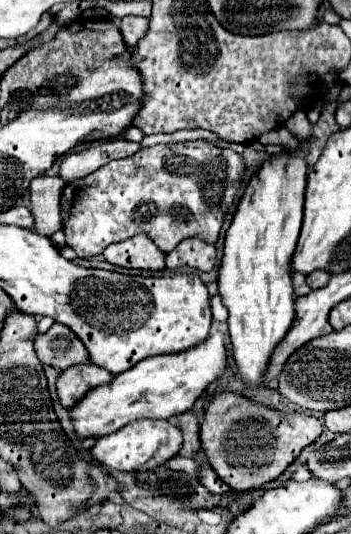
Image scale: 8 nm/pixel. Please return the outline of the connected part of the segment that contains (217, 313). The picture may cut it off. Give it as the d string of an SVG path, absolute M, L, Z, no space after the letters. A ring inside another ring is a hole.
M215 294L211 298L211 308L213 308L213 320L217 320L217 322L225 322L227 320L227 308L221 302L221 296L219 294Z

